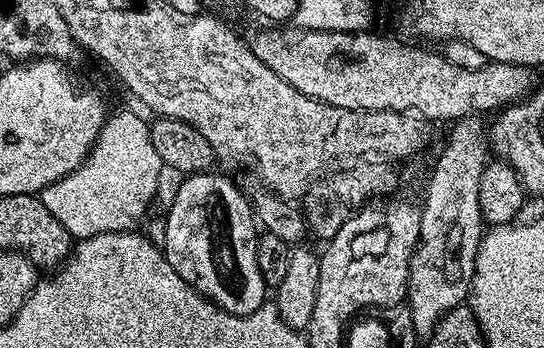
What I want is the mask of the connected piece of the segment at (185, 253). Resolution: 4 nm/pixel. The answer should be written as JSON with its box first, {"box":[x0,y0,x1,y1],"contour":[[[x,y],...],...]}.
{"box":[164,173,268,315],"contour":[[[203,173],[187,175],[181,181],[174,200],[170,203],[170,212],[166,215],[166,243],[164,250],[168,265],[188,281],[205,299],[210,299],[220,309],[233,315],[258,315],[262,302],[266,299],[268,286],[257,264],[257,245],[260,230],[254,224],[255,208],[251,200],[226,175]]]}

